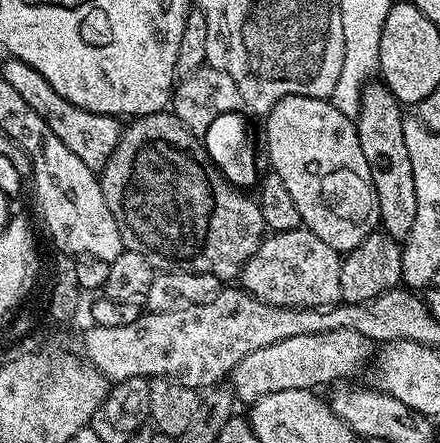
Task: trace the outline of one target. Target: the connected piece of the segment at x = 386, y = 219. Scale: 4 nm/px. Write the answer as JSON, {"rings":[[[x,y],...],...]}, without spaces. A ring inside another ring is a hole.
{"rings":[[[380,81],[364,85],[360,114],[355,116],[358,142],[370,167],[370,177],[378,193],[380,227],[390,237],[405,240],[414,229],[414,217],[418,217],[418,193],[414,193],[414,169],[410,165],[410,153],[406,149],[406,137],[402,137],[402,125],[406,118],[402,105]]]}

